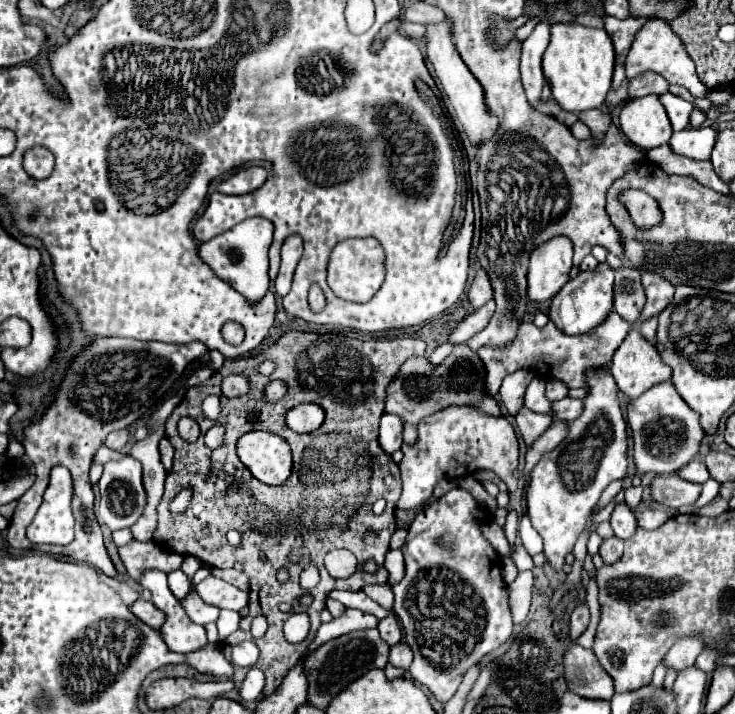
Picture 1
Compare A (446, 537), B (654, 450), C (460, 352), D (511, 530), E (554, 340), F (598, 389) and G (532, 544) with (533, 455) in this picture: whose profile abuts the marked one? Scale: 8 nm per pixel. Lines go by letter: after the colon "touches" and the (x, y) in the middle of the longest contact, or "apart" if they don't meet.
A: apart
B: apart
C: apart
D: apart
E: apart
F: touches (553, 448)
G: apart

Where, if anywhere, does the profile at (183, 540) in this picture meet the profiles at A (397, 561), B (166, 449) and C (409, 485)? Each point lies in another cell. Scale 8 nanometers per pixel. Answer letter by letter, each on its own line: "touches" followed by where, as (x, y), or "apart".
A: touches (385, 566)
B: touches (173, 449)
C: touches (378, 435)

